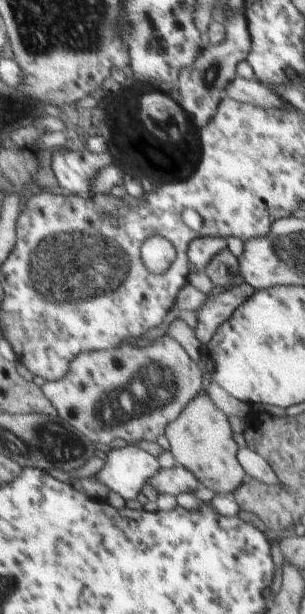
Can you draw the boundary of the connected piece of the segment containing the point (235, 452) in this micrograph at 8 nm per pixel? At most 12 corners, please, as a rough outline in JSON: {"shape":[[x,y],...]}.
{"shape":[[205,392],[166,435],[207,489],[251,479],[229,417]]}

